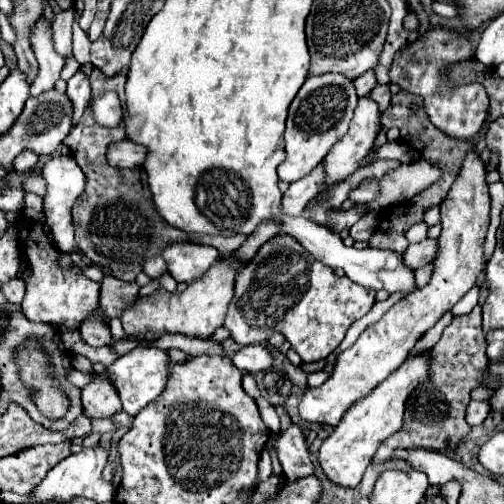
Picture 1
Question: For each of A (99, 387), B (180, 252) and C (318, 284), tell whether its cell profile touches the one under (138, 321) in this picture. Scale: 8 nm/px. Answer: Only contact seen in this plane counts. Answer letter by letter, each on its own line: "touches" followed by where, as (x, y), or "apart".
A: apart
B: touches (205, 272)
C: touches (231, 297)

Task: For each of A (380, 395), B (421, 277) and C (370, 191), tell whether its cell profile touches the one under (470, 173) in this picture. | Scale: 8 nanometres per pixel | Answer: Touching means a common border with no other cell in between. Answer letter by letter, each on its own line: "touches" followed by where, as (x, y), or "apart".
A: touches (367, 394)
B: touches (429, 277)
C: apart

